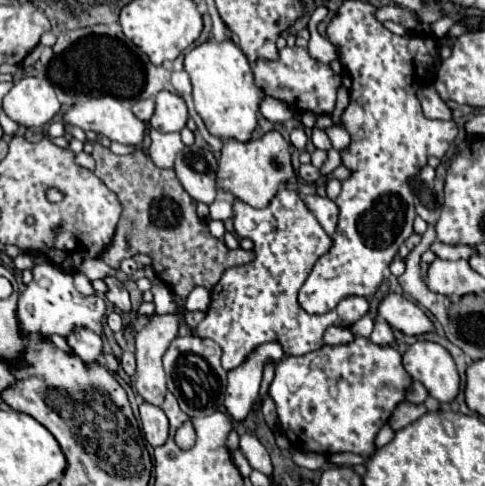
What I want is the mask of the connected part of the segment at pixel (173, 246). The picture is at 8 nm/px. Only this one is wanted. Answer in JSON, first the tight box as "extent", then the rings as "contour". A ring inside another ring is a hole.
{"extent":[93,143,253,299],"contour":[[[95,143],[93,159],[93,173],[105,179],[105,185],[117,193],[121,205],[125,207],[125,213],[119,221],[119,237],[113,237],[113,243],[109,243],[99,253],[99,259],[105,261],[109,267],[119,269],[121,259],[133,257],[137,253],[147,253],[153,257],[153,269],[157,271],[157,277],[173,293],[185,299],[193,287],[201,285],[211,291],[211,287],[221,279],[223,271],[253,261],[253,251],[227,249],[223,241],[215,239],[209,233],[207,223],[201,221],[195,213],[193,199],[187,195],[187,191],[183,191],[175,169],[155,167],[143,151],[115,155],[101,143]]]}

